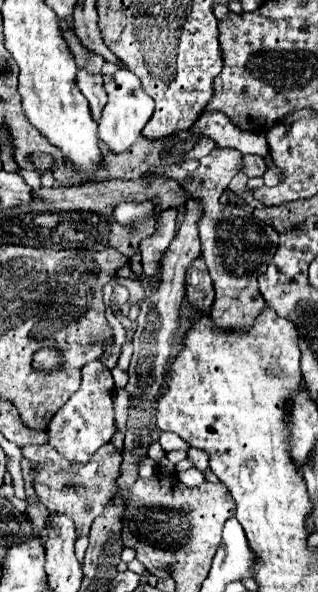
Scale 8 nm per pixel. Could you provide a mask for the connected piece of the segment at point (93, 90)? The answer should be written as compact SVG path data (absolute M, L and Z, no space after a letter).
M79 70L79 72L77 72L77 84L79 84L81 94L83 94L83 96L87 98L87 102L89 102L93 120L99 122L101 110L103 110L105 104L107 104L107 96L105 96L103 86L101 86L101 74L99 74L99 76L87 76L87 72Z

